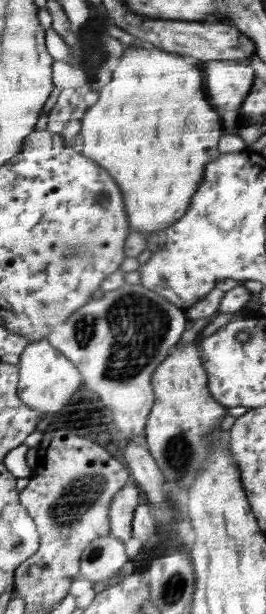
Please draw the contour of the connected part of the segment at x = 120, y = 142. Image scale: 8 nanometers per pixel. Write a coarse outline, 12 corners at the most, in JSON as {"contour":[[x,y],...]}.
{"contour":[[144,43],[83,120],[131,228],[187,215],[223,152],[204,62]]}

